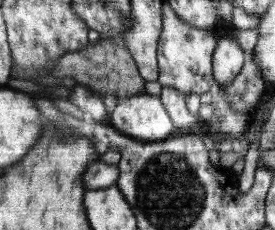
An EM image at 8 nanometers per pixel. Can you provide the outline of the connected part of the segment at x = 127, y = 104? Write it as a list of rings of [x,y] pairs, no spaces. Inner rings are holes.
[[[138,93],[116,105],[109,115],[111,126],[125,136],[161,142],[174,133],[174,125],[158,95]]]

